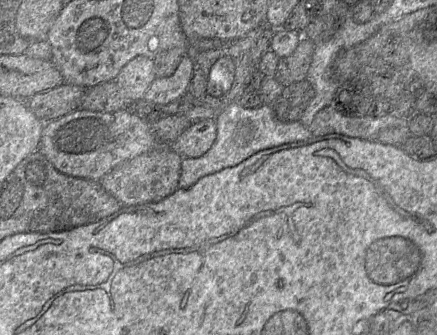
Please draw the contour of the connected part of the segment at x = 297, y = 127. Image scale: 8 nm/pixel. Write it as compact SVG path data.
M234 102L219 111L214 120L217 125L217 136L211 148L200 157L182 158L179 188L189 188L200 178L236 166L262 150L304 141L312 136L309 127L305 127L301 122L282 123L278 121L267 104L247 109L238 102Z

